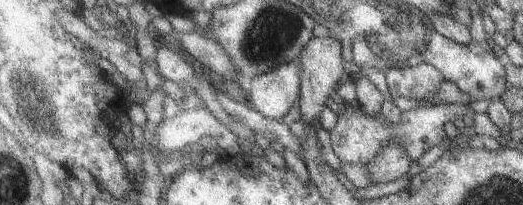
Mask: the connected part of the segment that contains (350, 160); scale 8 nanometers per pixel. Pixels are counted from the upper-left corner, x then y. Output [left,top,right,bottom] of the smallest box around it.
[329,103,476,166]

